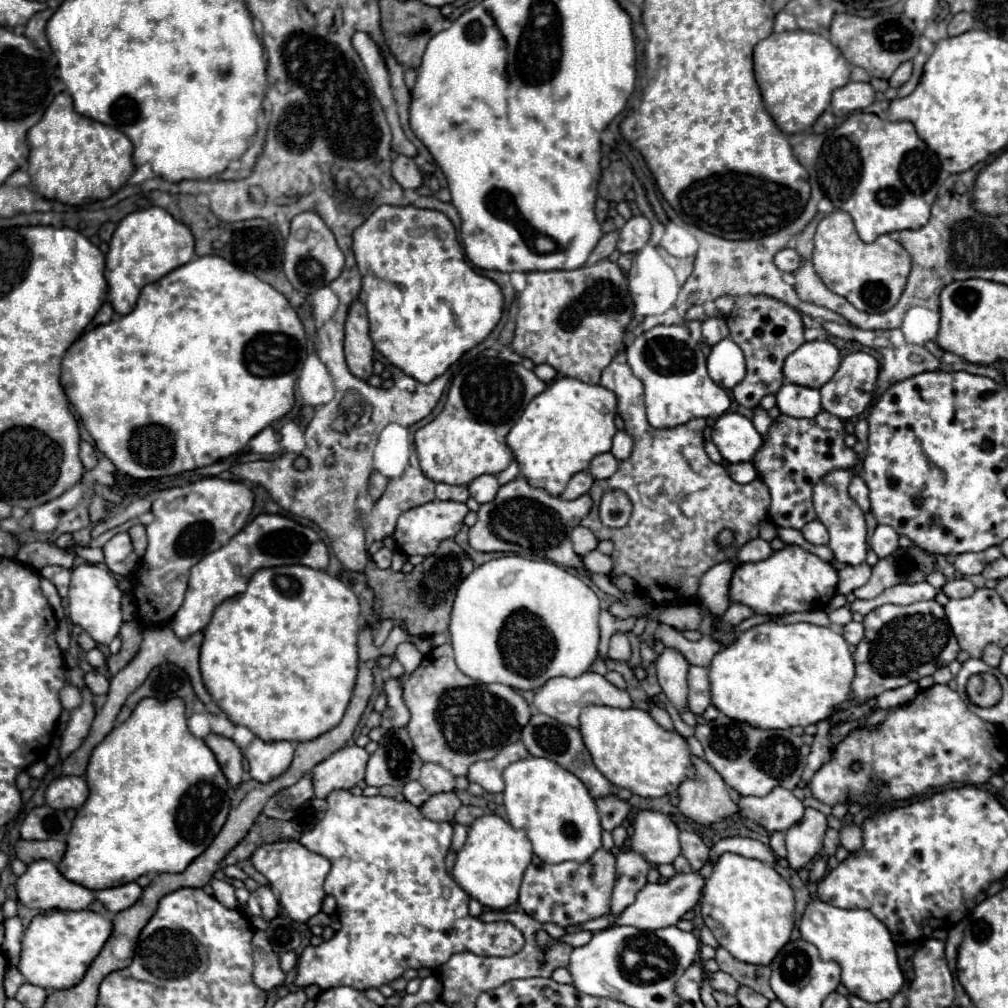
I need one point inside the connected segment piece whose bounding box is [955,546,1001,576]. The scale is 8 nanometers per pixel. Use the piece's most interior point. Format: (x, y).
(971, 563)

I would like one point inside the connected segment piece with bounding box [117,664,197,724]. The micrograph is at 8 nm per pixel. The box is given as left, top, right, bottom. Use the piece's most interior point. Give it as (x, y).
(167, 681)

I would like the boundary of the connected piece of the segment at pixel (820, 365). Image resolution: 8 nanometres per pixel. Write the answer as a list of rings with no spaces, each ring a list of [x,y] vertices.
[[[805,342],[793,354],[787,356],[783,364],[783,374],[789,382],[821,388],[829,382],[841,364],[839,350],[831,342]]]

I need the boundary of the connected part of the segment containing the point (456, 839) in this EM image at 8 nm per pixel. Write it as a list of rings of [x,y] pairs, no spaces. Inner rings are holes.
[[[455,824],[455,834],[453,834],[453,844],[451,844],[451,850],[453,852],[459,852],[463,842],[465,842],[465,836],[467,836],[467,828],[461,826],[461,824]]]

